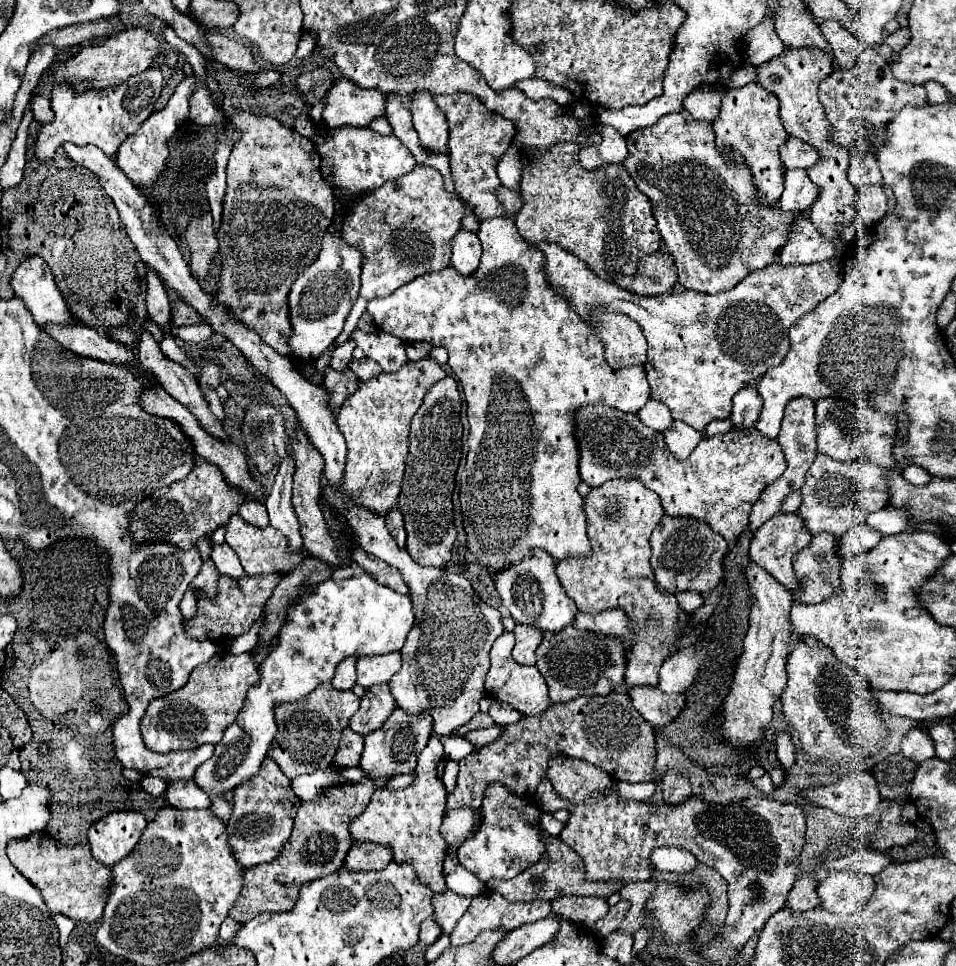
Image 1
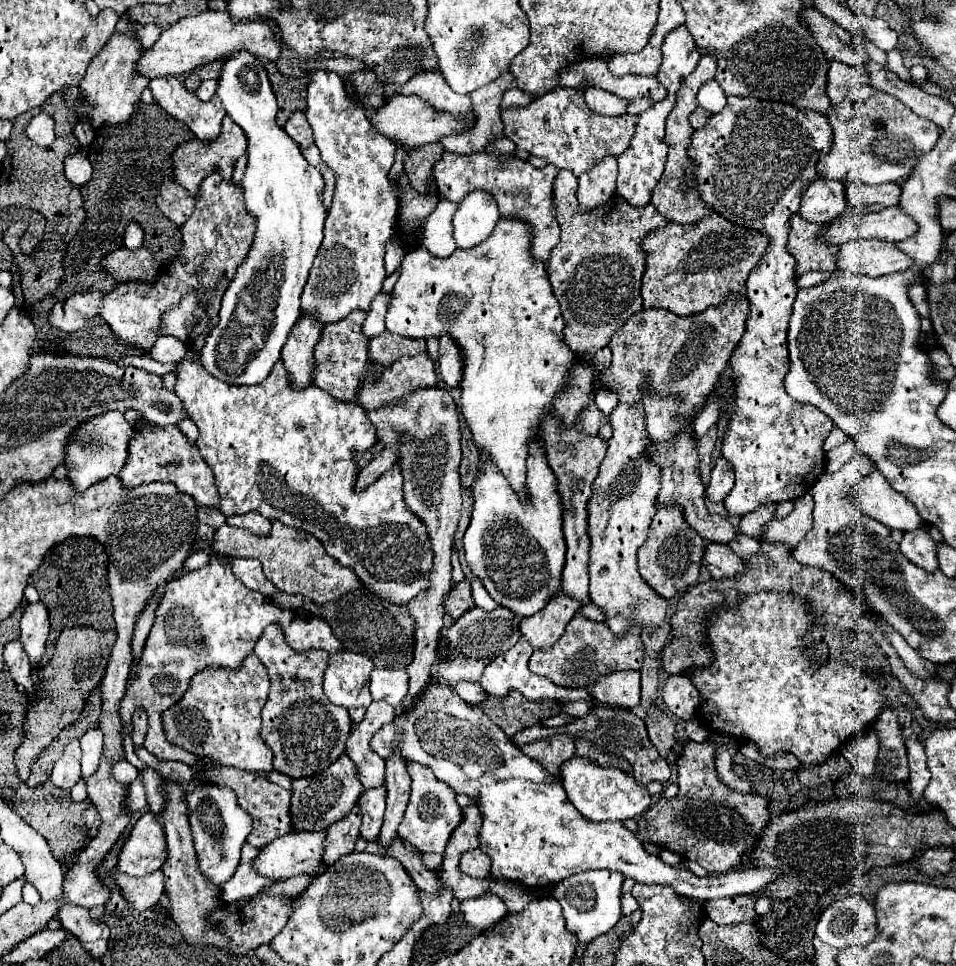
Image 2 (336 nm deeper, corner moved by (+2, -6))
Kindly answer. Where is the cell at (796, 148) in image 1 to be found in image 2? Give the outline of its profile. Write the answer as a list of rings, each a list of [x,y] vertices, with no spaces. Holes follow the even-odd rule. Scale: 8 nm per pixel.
[[[872,86],[852,90],[842,104],[830,108],[828,120],[834,142],[832,150],[818,162],[818,174],[826,180],[858,180],[872,186],[902,182],[912,174],[918,158],[928,154],[938,140],[938,126],[934,122],[916,116],[908,106]]]

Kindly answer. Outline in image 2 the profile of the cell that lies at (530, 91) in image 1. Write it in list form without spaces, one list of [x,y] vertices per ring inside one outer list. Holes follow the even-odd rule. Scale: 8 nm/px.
[[[422,70],[418,74],[414,74],[414,78],[410,78],[406,84],[396,84],[396,92],[410,96],[410,94],[418,94],[422,98],[426,98],[436,110],[446,110],[450,114],[458,114],[458,116],[466,116],[472,112],[472,102],[470,96],[460,96],[454,90],[450,90],[450,86],[446,84],[446,80],[442,78],[440,70]]]

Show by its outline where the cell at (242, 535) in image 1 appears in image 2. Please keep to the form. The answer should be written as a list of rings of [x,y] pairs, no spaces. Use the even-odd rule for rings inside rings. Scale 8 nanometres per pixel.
[[[138,424],[128,444],[126,466],[120,470],[122,488],[132,490],[140,484],[150,482],[172,482],[180,492],[190,494],[200,506],[216,506],[218,494],[212,478],[212,470],[206,460],[200,456],[200,450],[188,442],[178,426],[156,426],[156,424]]]

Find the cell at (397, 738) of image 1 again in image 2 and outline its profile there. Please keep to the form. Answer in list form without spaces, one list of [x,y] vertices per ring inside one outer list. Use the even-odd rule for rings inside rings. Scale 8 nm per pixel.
[[[386,788],[368,790],[360,796],[362,806],[362,826],[360,826],[360,838],[366,842],[376,842],[382,822],[384,822],[384,808],[386,808]]]

